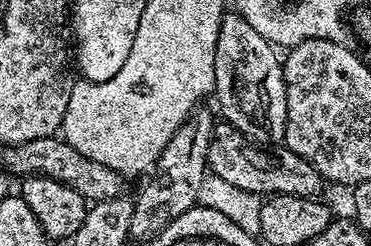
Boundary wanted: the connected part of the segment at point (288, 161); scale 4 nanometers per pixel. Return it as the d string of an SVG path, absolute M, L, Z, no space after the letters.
M218 122L218 125L210 132L210 141L206 144L206 164L213 175L224 178L224 182L232 182L232 186L240 186L240 190L248 190L255 194L273 194L275 196L309 196L311 198L319 195L318 191L324 187L322 175L312 167L306 160L292 154L291 152L283 151L282 156L277 156L274 152L269 152L266 148L258 148L257 143L244 142L244 137L241 132L235 132L231 124Z

